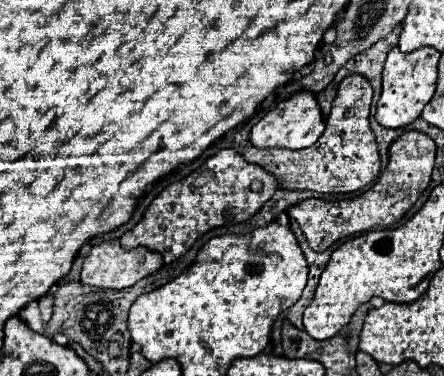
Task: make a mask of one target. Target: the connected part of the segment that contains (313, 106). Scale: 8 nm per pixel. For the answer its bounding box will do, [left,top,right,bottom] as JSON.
[251,90,325,150]

